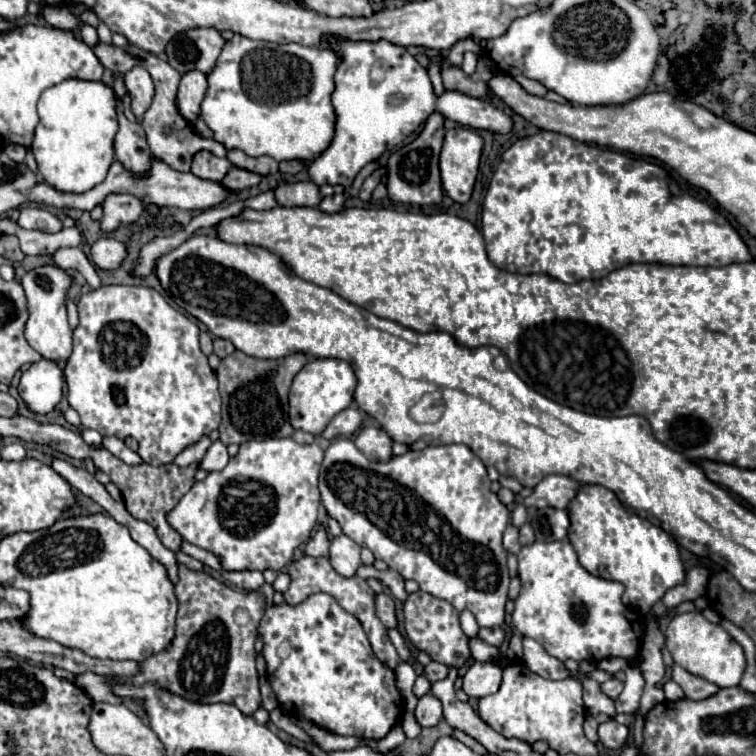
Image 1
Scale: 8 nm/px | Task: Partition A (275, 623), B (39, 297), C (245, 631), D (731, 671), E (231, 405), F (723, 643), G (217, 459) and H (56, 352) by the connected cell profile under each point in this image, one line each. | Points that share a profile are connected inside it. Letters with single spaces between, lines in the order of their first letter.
A
B H
C
D F
E
G

